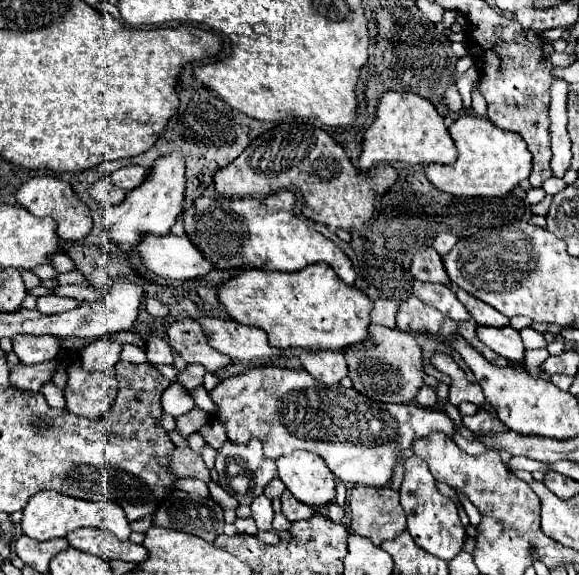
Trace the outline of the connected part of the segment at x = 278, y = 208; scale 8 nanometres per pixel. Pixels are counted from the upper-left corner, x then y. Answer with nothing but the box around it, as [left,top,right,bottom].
[185,191,357,285]

